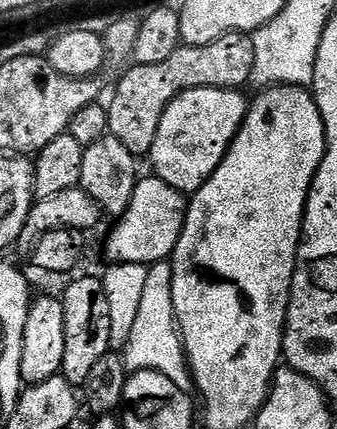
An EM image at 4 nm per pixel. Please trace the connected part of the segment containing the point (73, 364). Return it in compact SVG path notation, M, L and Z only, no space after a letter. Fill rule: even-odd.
M83 276L75 280L61 292L65 312L64 348L62 376L73 386L82 386L89 378L97 358L101 358L111 348L109 342L109 298L105 298L105 286L96 276Z

